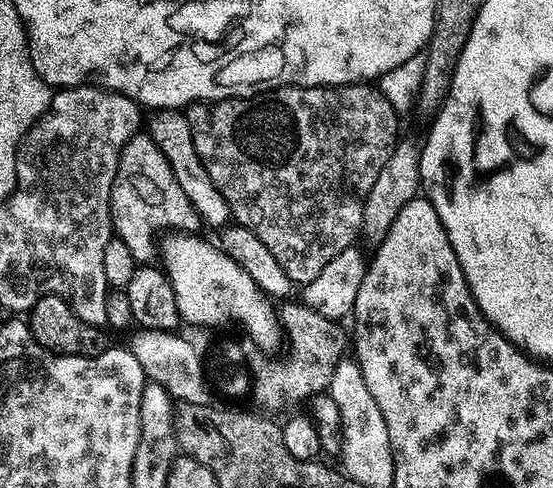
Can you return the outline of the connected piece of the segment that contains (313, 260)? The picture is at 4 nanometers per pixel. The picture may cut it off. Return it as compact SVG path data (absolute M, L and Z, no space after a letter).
M368 82L321 86L319 88L276 86L268 91L272 90L273 92L268 92L265 96L260 97L252 94L247 98L194 104L187 109L186 115L194 138L194 150L198 150L198 158L202 158L202 162L206 166L206 174L210 174L214 186L218 186L222 198L226 198L231 219L239 227L249 228L260 239L262 246L266 246L266 250L270 250L270 254L274 254L274 258L278 258L278 266L282 266L282 270L286 270L286 274L292 280L293 285L305 286L314 278L318 278L318 274L322 274L326 262L330 262L338 254L342 254L342 250L353 247L357 243L356 236L358 240L364 227L366 198L374 187L378 174L382 174L382 166L386 166L397 139L401 135L401 117L380 90Z

